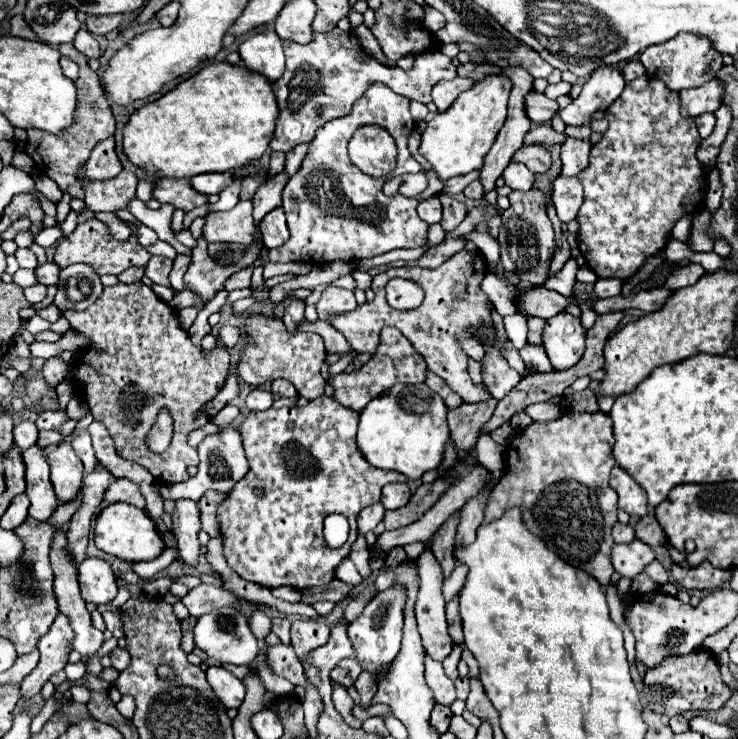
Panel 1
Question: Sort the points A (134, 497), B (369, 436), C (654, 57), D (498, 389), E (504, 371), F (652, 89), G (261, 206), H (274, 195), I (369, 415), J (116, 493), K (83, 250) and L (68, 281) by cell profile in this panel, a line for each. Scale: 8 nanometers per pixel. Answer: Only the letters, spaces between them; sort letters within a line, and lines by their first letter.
A J
B I
C
D E
F
G H
K
L

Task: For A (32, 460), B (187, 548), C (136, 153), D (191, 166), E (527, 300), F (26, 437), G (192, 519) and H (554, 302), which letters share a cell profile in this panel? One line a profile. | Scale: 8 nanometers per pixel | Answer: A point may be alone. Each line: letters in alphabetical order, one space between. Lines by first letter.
A
B G
C D
E H
F

